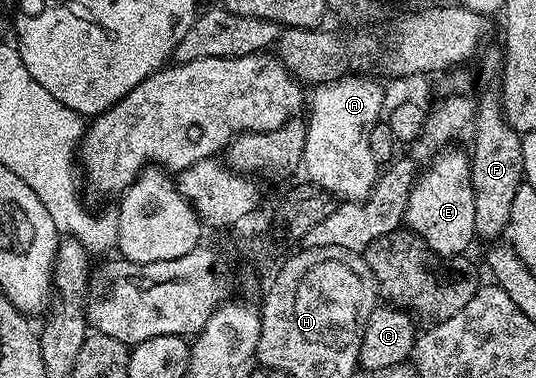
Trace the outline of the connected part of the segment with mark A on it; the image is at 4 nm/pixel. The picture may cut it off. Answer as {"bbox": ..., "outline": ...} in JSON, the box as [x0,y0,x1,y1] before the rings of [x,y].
{"bbox":[302,74,385,202],"outline":[[[350,74],[340,75],[338,79],[331,80],[327,83],[314,85],[309,92],[309,112],[311,108],[311,117],[306,117],[307,137],[304,140],[304,152],[302,160],[302,171],[307,171],[306,179],[312,184],[316,184],[321,190],[325,190],[330,196],[334,196],[339,202],[362,202],[367,199],[367,195],[373,190],[375,181],[381,175],[381,165],[373,158],[373,153],[369,150],[369,134],[373,130],[373,126],[380,123],[381,117],[385,112],[385,104],[383,108],[383,88],[375,80],[370,80],[367,76],[349,76]]]}

